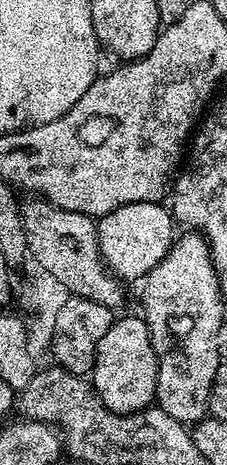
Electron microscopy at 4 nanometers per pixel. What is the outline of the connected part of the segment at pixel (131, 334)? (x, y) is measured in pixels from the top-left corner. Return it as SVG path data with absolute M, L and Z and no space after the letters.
M139 315L113 319L110 330L98 342L96 365L90 373L90 383L100 401L112 412L142 412L156 400L158 382L157 345L152 342L148 323Z

